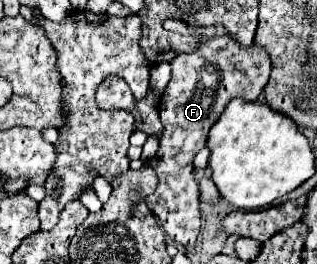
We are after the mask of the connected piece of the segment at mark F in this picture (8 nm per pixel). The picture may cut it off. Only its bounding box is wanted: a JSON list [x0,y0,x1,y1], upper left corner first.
[145,19,271,247]

